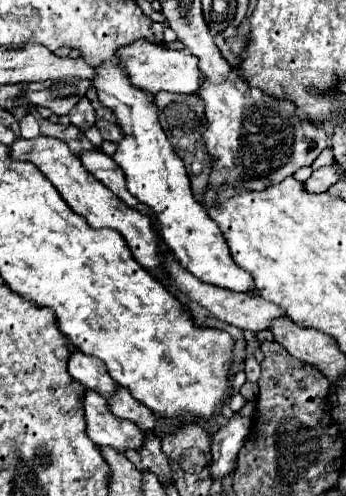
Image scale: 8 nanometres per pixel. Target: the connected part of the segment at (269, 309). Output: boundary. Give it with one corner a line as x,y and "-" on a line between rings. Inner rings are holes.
165,250
165,258
167,258
167,262
165,262
163,266
165,266
165,270
169,270
169,278
171,278
171,282
173,282
171,286
173,286
177,292
185,294
191,302
201,304
205,310
209,310
209,312
211,312
217,320
221,320
221,322
227,322
227,324
231,324
231,326
237,326
239,330
261,332
261,330
269,330
271,324
273,324
273,320
287,316
285,310
281,310
281,306
277,306
277,304
273,304
273,302
269,302
269,300
263,300
261,296
239,294
239,292
231,292
231,290
227,290
227,288
217,288
217,286
213,286
213,284
201,282
199,278
195,278
193,274
189,274
189,272
173,258
173,254
167,252
167,250

